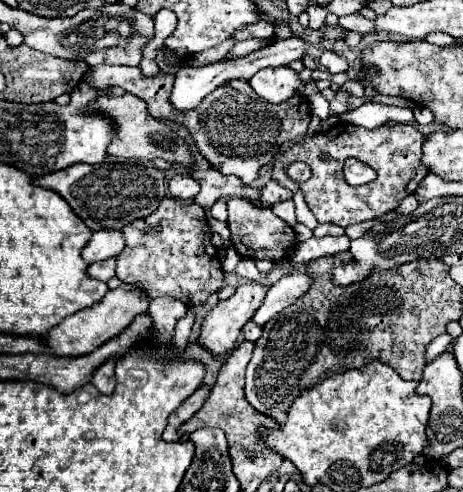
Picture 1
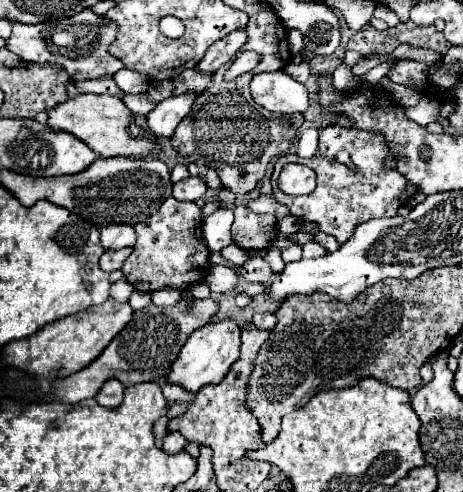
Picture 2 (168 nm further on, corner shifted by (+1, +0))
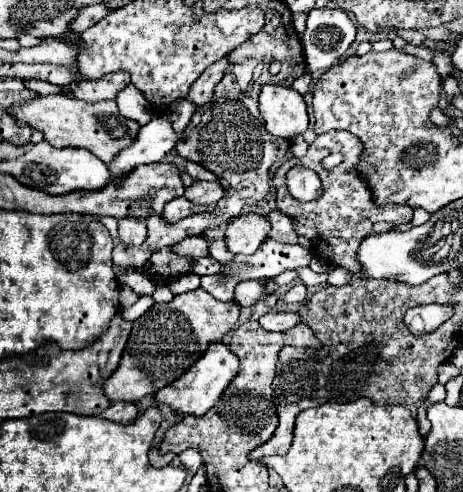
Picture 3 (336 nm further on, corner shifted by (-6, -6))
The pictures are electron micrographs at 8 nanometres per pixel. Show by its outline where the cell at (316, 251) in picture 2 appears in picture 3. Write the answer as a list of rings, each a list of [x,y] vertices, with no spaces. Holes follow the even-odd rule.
[[[265,240],[259,250],[251,256],[245,256],[245,254],[237,254],[229,264],[223,264],[221,262],[221,272],[219,274],[211,274],[211,276],[201,276],[201,288],[205,292],[209,292],[213,298],[221,300],[221,302],[231,302],[233,296],[235,296],[235,286],[239,282],[245,282],[245,280],[259,280],[259,278],[275,278],[279,274],[283,274],[285,270],[295,270],[295,268],[303,268],[303,266],[309,266],[309,260],[311,260],[311,250],[309,248],[303,248],[299,244],[295,246],[287,246],[287,244],[281,244],[281,242],[275,242],[275,240]]]

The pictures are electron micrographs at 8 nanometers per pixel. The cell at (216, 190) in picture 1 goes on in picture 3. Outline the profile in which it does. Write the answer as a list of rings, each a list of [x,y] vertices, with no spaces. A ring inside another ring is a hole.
[[[187,162],[187,174],[193,178],[193,180],[217,180],[217,176],[213,172],[209,172],[207,168],[203,168],[201,164],[197,162]]]

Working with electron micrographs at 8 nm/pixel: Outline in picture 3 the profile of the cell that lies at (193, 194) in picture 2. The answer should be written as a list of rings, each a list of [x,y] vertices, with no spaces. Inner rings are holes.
[[[195,182],[185,190],[185,198],[195,204],[217,204],[225,196],[225,188],[219,182]]]

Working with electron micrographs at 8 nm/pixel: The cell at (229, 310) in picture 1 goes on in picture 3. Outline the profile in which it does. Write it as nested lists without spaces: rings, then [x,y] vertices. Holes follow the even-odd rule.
[[[215,344],[215,346],[211,346],[211,350],[207,350],[207,354],[203,354],[203,358],[199,358],[199,362],[195,362],[195,366],[191,366],[191,370],[187,370],[187,374],[183,374],[181,378],[177,378],[173,384],[165,386],[163,390],[159,390],[155,394],[155,402],[169,406],[171,412],[175,412],[175,414],[203,416],[219,400],[219,396],[223,394],[223,388],[229,386],[229,382],[231,382],[231,378],[235,378],[233,374],[237,374],[237,370],[239,370],[239,362],[237,362],[235,354],[231,354],[225,344]]]

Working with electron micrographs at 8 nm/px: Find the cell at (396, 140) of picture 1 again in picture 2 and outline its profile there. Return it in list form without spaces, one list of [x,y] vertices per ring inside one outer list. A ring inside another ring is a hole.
[[[332,124],[332,126],[320,128],[318,150],[312,158],[300,158],[298,154],[286,154],[278,158],[278,162],[274,164],[274,174],[272,174],[272,194],[276,200],[280,200],[282,204],[290,208],[292,216],[300,218],[302,222],[316,222],[322,232],[332,234],[340,244],[344,244],[346,240],[350,240],[356,226],[372,218],[396,216],[398,208],[404,206],[418,192],[418,188],[410,184],[408,180],[404,180],[404,176],[398,170],[386,168],[386,160],[392,156],[394,154],[380,132],[368,132],[368,130],[344,128],[344,126]],[[340,150],[346,150],[350,154],[350,160],[358,168],[358,172],[334,160],[334,156]],[[286,162],[300,162],[300,164],[310,166],[318,174],[316,190],[306,196],[284,194],[278,188],[276,180],[280,174],[280,166]]]

